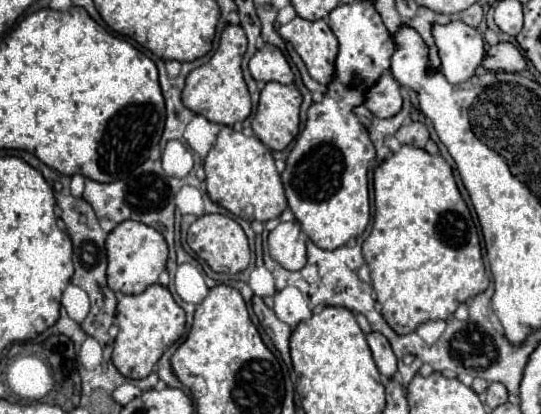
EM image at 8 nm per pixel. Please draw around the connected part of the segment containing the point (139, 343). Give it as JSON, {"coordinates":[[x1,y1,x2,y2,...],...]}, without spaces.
{"coordinates":[[153,284,145,292,135,296,123,296,117,304,115,320,119,326,119,334,115,338,111,358,115,368,125,378,147,378,161,354,185,332,185,312,173,300,171,292,161,284]]}

